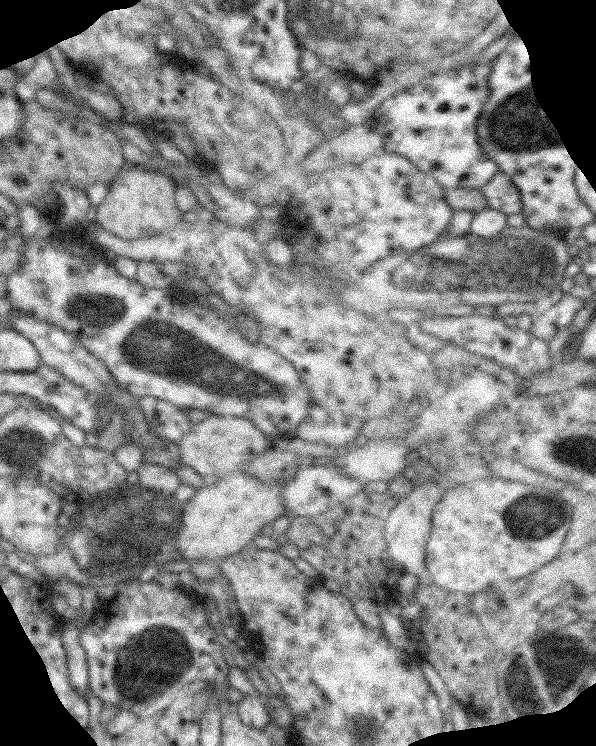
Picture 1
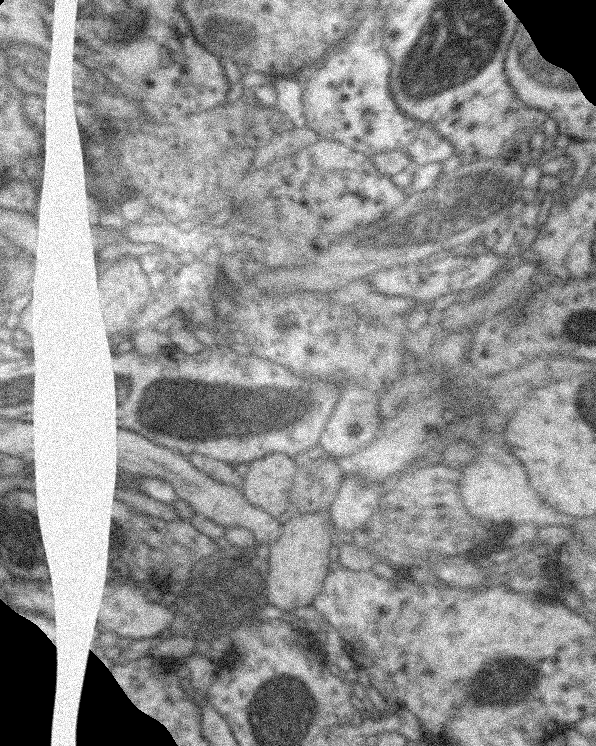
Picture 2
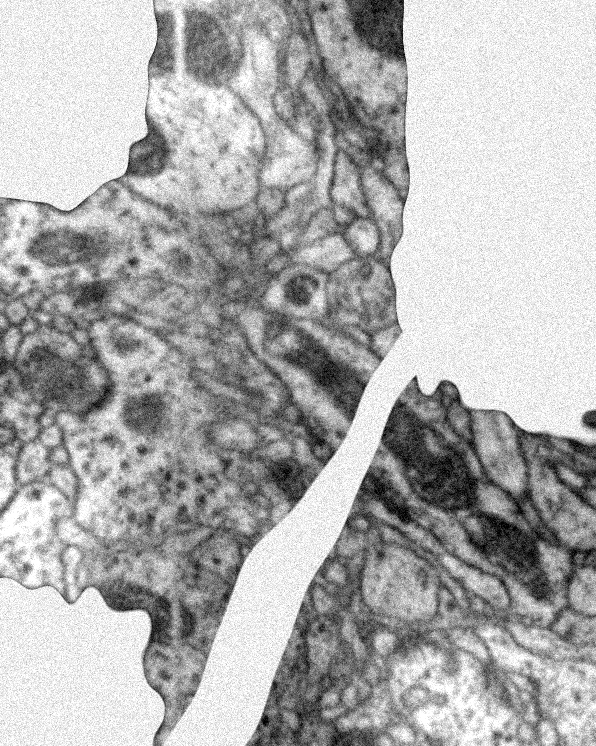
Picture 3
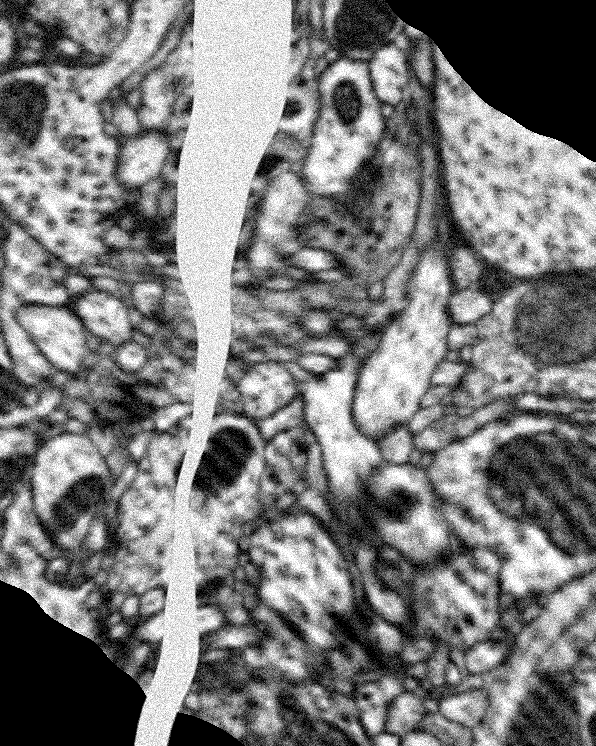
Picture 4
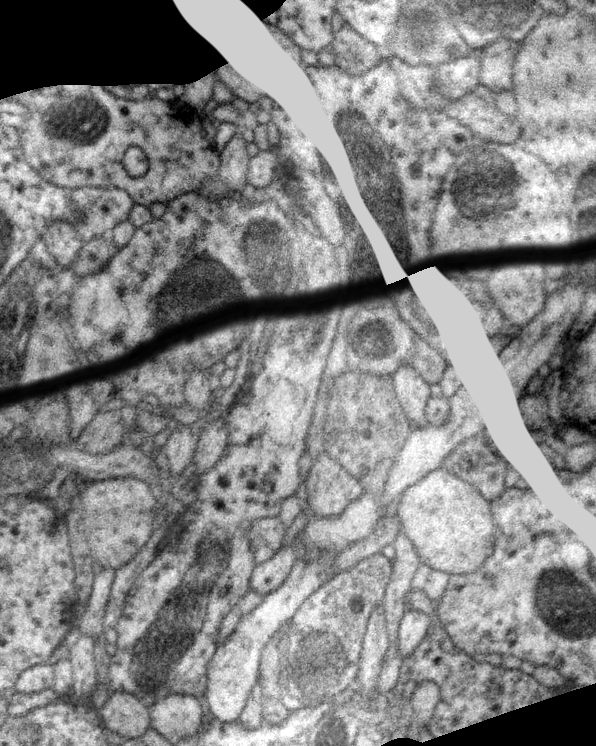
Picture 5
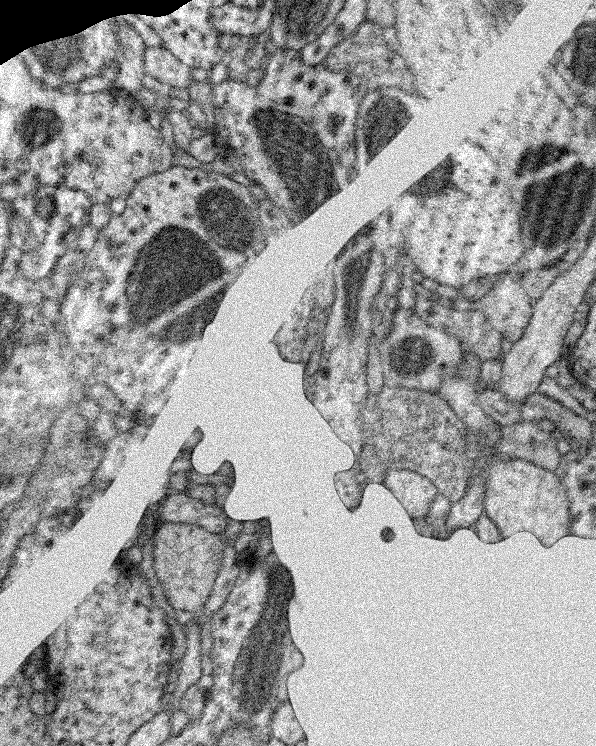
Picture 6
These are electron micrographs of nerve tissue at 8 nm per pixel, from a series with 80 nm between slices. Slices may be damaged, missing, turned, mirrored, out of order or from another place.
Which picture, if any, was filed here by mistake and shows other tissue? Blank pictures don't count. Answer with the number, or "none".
4

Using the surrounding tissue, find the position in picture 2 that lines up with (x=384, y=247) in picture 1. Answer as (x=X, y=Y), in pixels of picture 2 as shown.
(x=332, y=222)

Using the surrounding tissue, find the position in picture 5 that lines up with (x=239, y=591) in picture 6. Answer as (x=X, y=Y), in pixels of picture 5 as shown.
(x=162, y=566)

